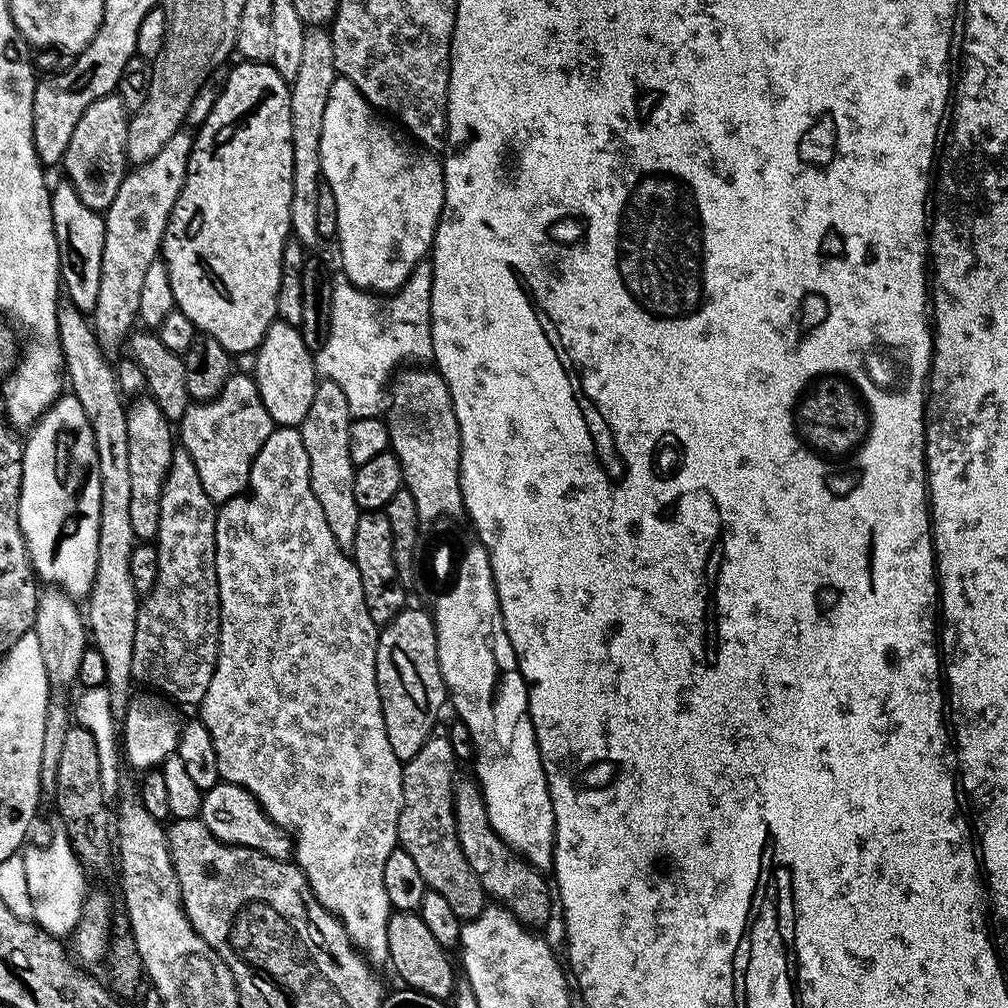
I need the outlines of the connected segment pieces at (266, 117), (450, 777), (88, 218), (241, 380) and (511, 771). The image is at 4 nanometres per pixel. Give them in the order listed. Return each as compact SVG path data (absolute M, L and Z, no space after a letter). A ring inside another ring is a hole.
M270 62L233 63L227 69L228 77L220 96L214 102L213 109L205 119L204 124L199 125L192 141L192 153L188 163L186 182L178 194L178 202L174 202L174 210L168 219L168 225L164 231L164 242L162 245L162 262L168 267L170 278L170 290L174 296L174 305L203 335L210 338L218 338L222 346L230 353L251 353L259 348L266 330L272 321L277 319L278 313L276 303L278 302L278 290L280 289L280 275L286 267L284 246L289 243L288 231L292 228L292 200L294 201L294 189L292 186L292 175L294 174L294 146L292 145L292 127L290 126L290 94L288 93L289 81L274 70Z
M433 734L431 738L404 764L402 782L402 810L398 814L399 847L414 858L424 879L425 889L437 892L444 904L460 919L467 922L474 919L486 907L486 897L478 874L470 870L466 854L458 842L458 830L454 818L454 790L457 779L456 752L446 737Z
M69 182L51 189L52 229L60 251L60 278L67 299L84 314L91 313L98 302L98 282L102 270L102 246L106 242L103 215L90 209L79 198L78 190Z
M247 371L239 372L228 377L220 393L212 400L189 403L178 422L179 447L194 458L194 470L198 470L202 490L210 494L213 504L217 506L233 500L247 489L254 458L258 450L262 450L262 442L270 438L274 427L270 414L266 414L266 406L262 406L255 379Z
M474 758L474 768L474 779L482 790L490 826L494 826L496 833L535 868L551 869L556 853L556 819L543 762L514 764L512 760L504 762L500 758Z

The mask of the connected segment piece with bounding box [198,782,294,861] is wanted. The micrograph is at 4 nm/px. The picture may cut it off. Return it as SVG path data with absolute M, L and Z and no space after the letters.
M215 784L209 792L204 793L204 801L198 817L223 844L233 844L239 848L249 848L275 860L291 861L294 856L294 840L289 833L278 827L264 813L262 806L242 786L237 784Z

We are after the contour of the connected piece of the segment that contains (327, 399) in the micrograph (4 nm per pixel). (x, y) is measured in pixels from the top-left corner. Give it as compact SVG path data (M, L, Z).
M321 379L314 390L310 414L306 414L299 426L302 446L306 446L306 458L310 462L310 490L314 490L314 498L318 498L318 506L322 506L322 515L334 533L334 542L347 553L351 553L354 546L361 513L358 502L354 502L356 466L350 458L349 433L353 419L346 394L342 394L336 383Z

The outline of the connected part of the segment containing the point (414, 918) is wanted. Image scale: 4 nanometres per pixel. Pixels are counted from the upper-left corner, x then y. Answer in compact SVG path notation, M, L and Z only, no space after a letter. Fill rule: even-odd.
M393 911L392 916L388 920L386 926L386 942L388 943L388 958L390 968L400 975L400 984L413 988L416 992L426 994L430 998L438 998L439 1000L451 1001L452 991L456 988L456 972L458 976L458 968L452 965L452 960L448 957L446 949L440 945L440 940L436 937L436 932L420 917L419 911L414 912L397 912Z

